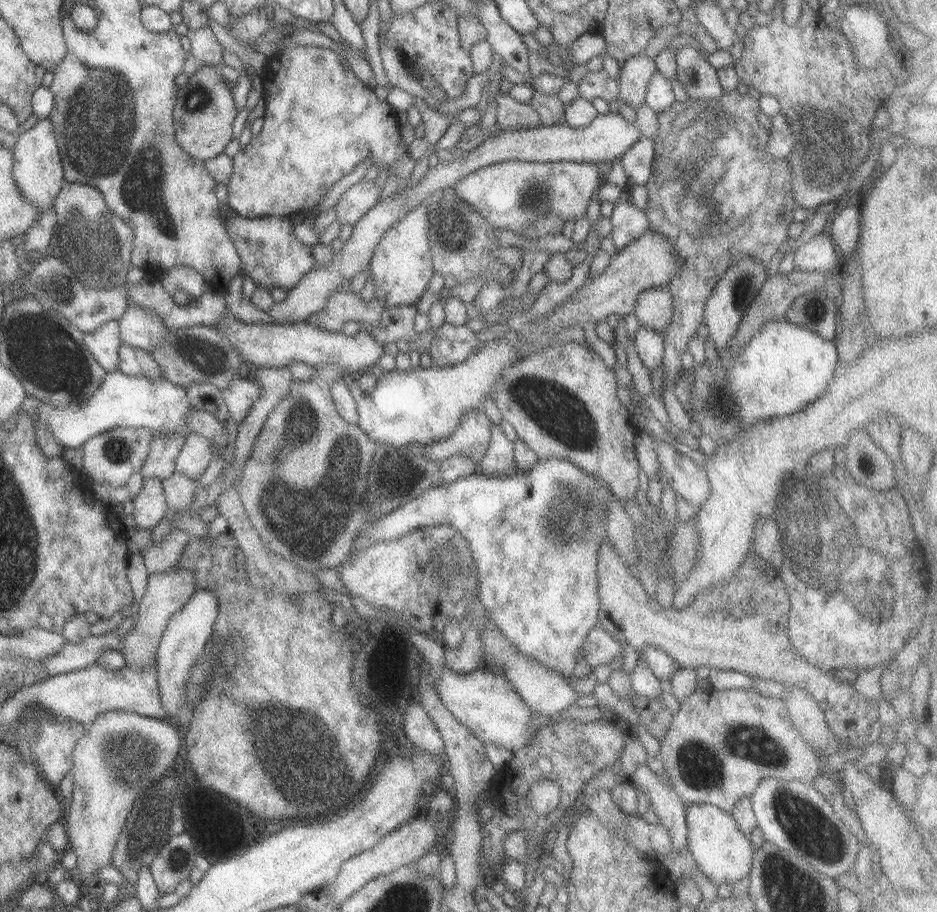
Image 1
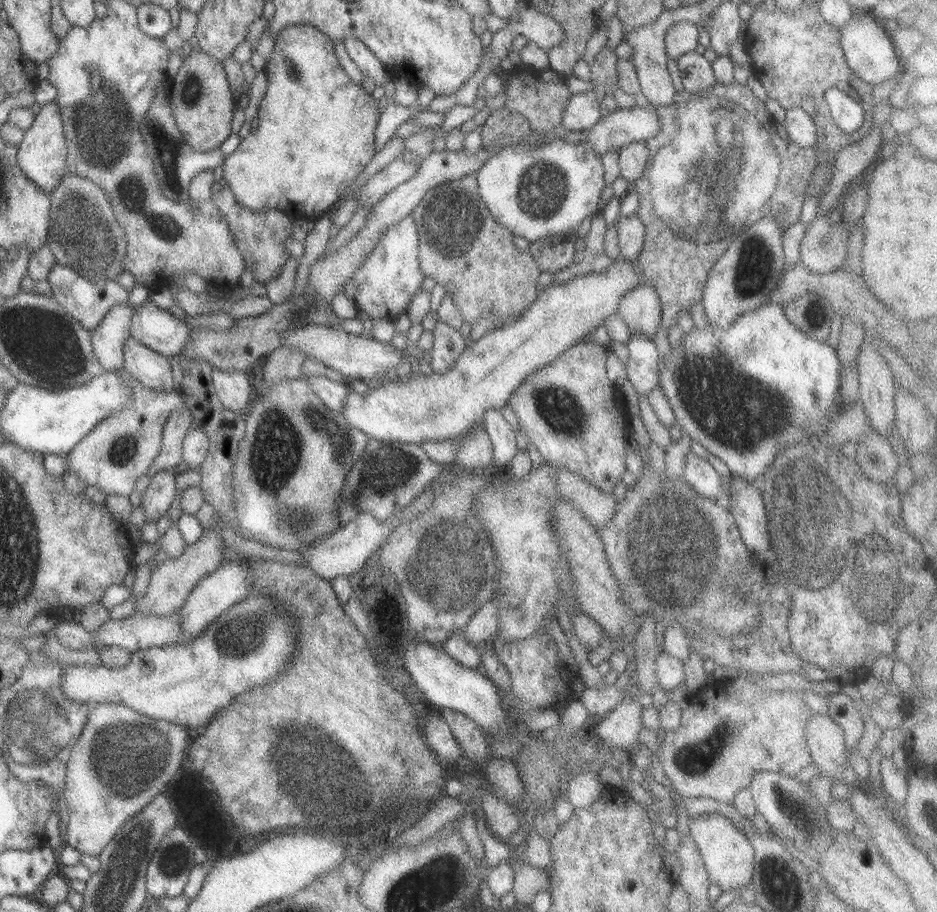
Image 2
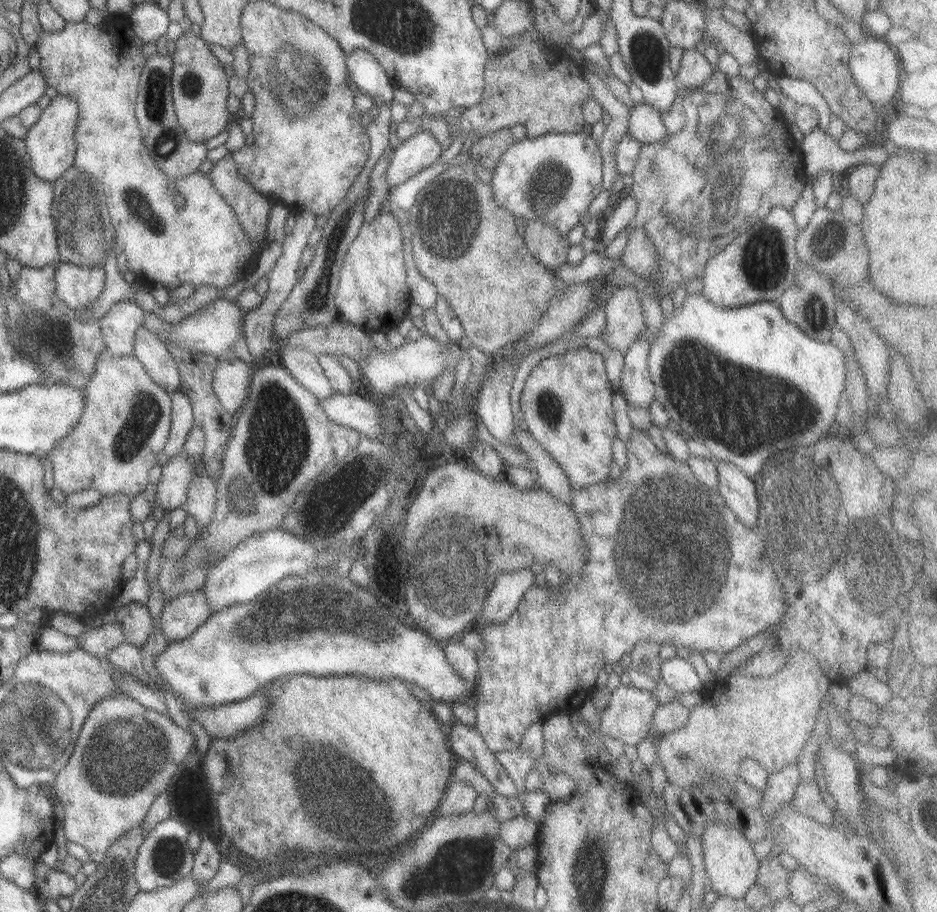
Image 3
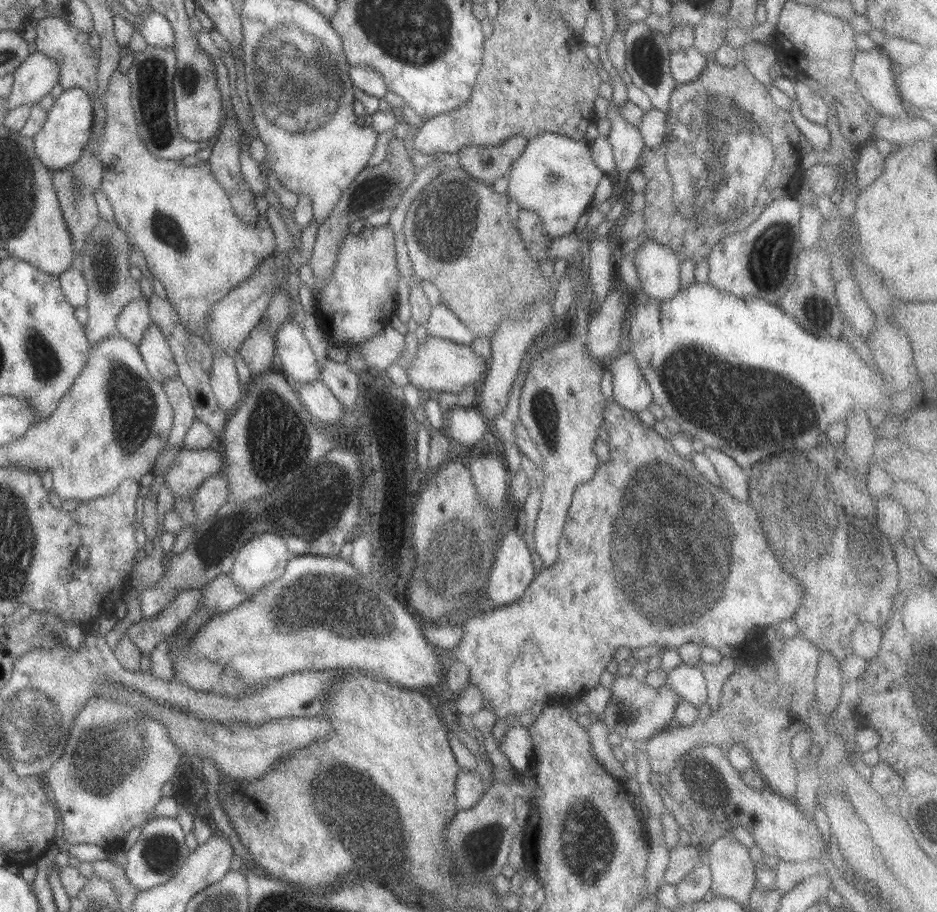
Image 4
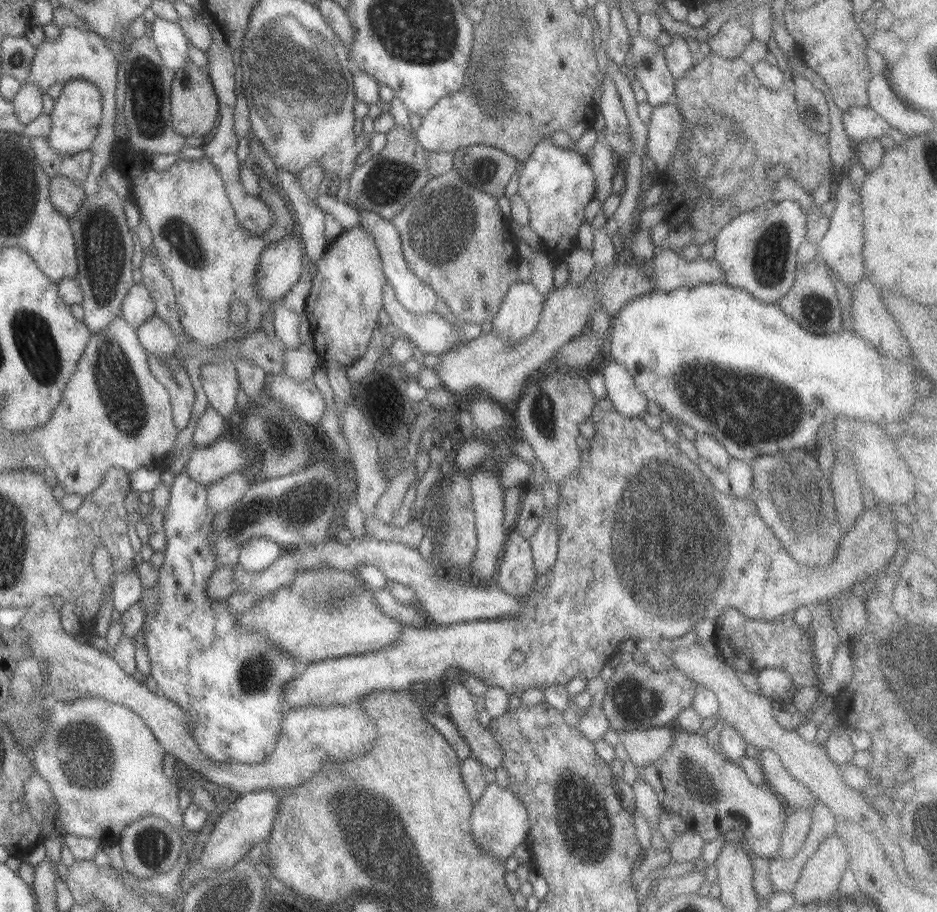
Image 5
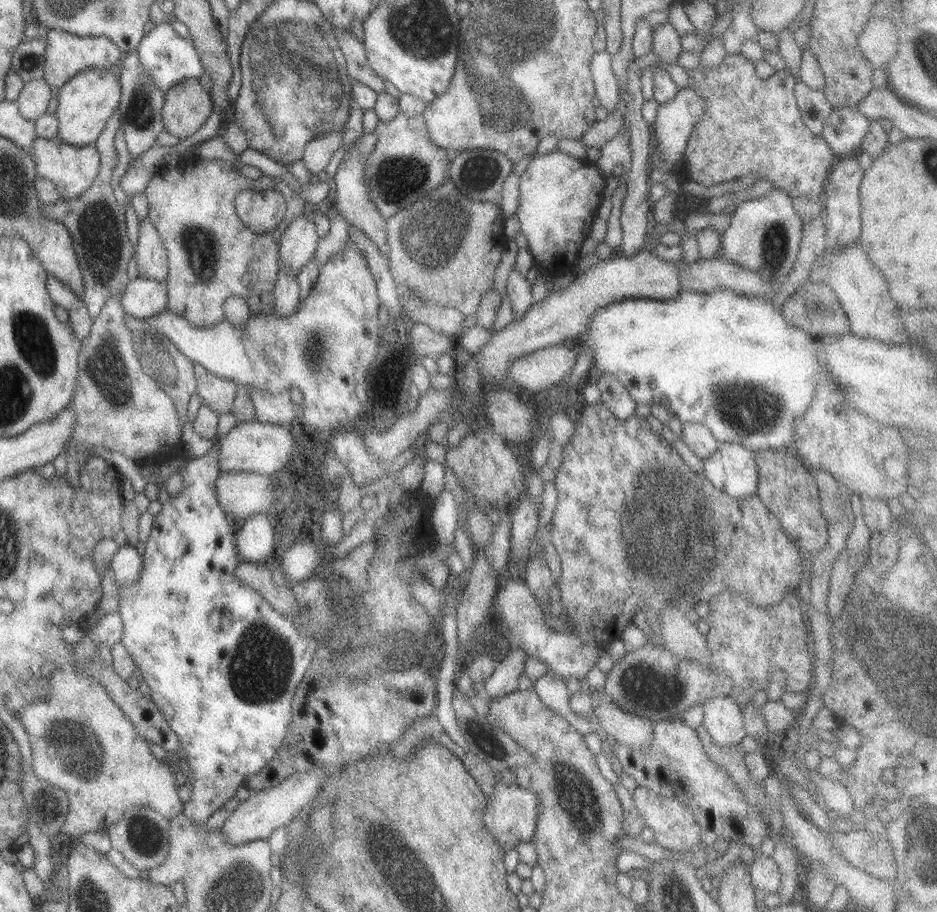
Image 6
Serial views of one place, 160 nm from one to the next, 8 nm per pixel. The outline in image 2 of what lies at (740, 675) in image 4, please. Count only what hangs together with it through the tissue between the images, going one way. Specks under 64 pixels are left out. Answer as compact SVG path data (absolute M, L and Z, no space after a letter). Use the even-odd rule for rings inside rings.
M735 680L727 686L735 688L735 702L713 702L711 710L695 704L680 709L680 721L676 729L664 731L658 751L659 768L665 774L674 792L681 798L711 798L720 804L732 804L735 793L749 788L750 780L756 772L779 773L793 777L811 763L811 757L803 740L803 724L809 718L807 706L799 700L797 692L765 692L759 686L749 684L750 680Z

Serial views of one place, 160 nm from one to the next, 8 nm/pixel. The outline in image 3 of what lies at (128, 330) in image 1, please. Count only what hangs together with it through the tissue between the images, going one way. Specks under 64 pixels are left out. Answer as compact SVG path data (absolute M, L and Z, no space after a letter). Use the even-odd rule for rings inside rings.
M217 299L184 316L179 322L170 323L155 313L144 311L142 327L157 336L163 344L173 343L189 353L210 355L218 359L231 356L231 350L240 338L239 325L244 319L234 300Z

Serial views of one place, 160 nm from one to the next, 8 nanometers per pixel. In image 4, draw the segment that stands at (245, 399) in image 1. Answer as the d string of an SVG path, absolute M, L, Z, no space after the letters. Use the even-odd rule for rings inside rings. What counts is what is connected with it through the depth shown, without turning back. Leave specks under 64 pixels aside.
M214 352L208 382L217 406L224 413L231 413L243 398L233 357Z

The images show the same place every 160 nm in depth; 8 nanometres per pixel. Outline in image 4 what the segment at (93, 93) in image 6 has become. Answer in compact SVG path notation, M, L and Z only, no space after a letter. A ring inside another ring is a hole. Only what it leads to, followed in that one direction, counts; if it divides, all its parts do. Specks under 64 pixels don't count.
M71 88L61 92L54 98L52 106L46 110L45 120L33 135L33 153L48 171L59 171L73 164L90 140L89 130L93 124L93 103L79 88Z

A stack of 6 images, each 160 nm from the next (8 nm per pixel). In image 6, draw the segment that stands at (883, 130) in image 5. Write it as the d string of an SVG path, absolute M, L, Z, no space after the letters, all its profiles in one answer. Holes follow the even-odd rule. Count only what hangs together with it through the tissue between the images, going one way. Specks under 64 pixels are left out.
M835 107L830 110L820 137L835 155L844 157L856 153L869 125L870 120L857 107Z

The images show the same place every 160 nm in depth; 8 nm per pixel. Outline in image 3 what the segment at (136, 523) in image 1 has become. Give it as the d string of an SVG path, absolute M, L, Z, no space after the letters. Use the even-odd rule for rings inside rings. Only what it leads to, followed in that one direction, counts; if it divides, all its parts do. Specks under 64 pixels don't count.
M180 452L161 467L161 476L155 484L154 501L163 511L182 506L192 478L198 475L198 460L189 459Z

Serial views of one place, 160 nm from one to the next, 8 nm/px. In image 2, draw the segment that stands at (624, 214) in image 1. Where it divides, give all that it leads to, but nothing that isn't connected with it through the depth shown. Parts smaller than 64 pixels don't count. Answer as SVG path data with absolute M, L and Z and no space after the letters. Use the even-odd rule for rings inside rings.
M633 214L619 217L614 229L619 258L635 260L644 242L644 224Z

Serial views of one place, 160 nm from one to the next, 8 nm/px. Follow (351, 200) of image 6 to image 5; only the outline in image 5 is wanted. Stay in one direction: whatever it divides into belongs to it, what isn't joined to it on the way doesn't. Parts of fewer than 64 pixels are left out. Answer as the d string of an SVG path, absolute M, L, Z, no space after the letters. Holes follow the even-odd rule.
M357 208L361 220L359 226L363 227L367 234L371 235L377 247L381 270L383 271L385 282L394 292L396 301L408 312L414 315L426 315L434 312L434 304L436 294L429 288L429 285L423 284L412 272L409 270L407 263L402 255L400 238L398 230L392 225L391 221L381 218L378 214L360 210Z

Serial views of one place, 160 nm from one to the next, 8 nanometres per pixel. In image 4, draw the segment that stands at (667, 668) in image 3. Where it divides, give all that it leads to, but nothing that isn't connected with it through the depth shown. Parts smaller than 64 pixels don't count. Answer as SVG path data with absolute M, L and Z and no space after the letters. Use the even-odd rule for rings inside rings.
M679 663L666 673L666 685L677 695L679 700L696 706L704 702L706 695L702 670L696 665Z

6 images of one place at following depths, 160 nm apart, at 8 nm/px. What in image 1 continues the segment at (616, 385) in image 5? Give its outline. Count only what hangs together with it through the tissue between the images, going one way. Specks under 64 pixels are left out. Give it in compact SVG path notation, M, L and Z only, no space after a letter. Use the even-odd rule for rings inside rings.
M640 326L635 331L632 340L643 368L648 372L660 368L663 343L660 332Z

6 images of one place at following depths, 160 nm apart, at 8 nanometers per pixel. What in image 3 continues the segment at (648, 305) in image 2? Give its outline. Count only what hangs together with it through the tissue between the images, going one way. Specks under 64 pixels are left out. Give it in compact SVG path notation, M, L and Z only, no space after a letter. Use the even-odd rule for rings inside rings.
M633 287L610 288L603 312L606 325L601 340L624 355L646 330L638 292Z

